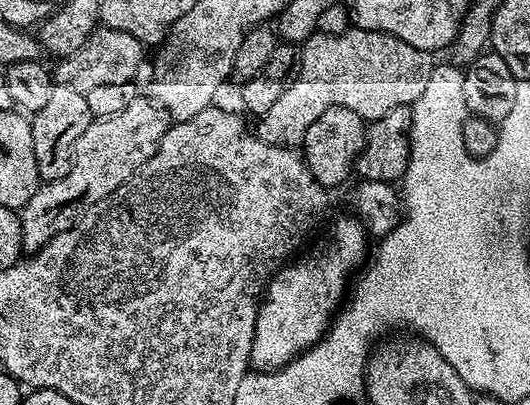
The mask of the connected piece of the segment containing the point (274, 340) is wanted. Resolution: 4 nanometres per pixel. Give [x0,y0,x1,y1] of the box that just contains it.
[253,216,366,371]

